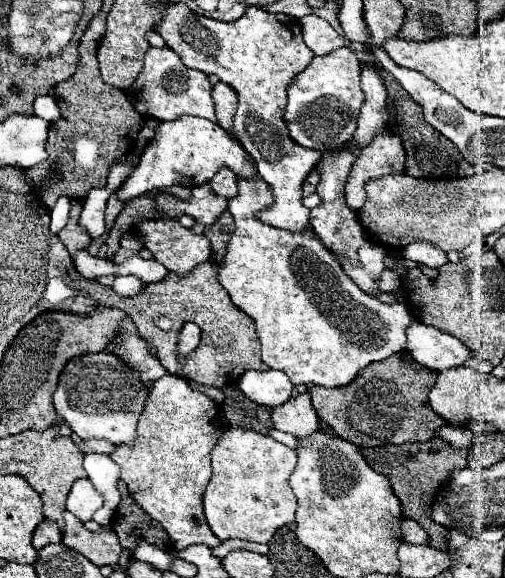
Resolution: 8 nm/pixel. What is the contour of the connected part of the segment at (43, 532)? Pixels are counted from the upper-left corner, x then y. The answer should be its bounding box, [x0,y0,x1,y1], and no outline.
[33,520,61,550]

